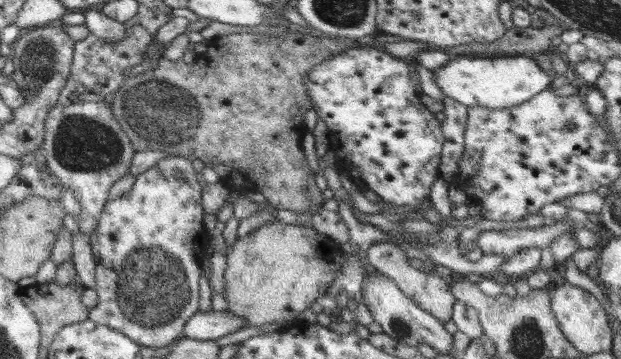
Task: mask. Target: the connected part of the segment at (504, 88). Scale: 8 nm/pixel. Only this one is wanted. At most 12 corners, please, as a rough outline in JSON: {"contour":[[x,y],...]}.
{"contour":[[531,54],[451,56],[433,71],[463,105],[511,108],[550,87]]}

